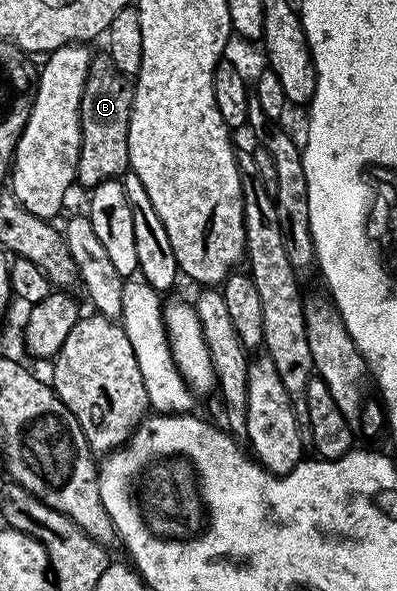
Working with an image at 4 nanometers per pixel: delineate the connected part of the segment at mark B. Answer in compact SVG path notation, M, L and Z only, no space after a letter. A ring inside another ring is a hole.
M107 55L94 56L89 63L81 96L81 146L77 160L76 184L92 191L104 181L120 178L129 169L129 124L133 110L134 86L111 63Z

